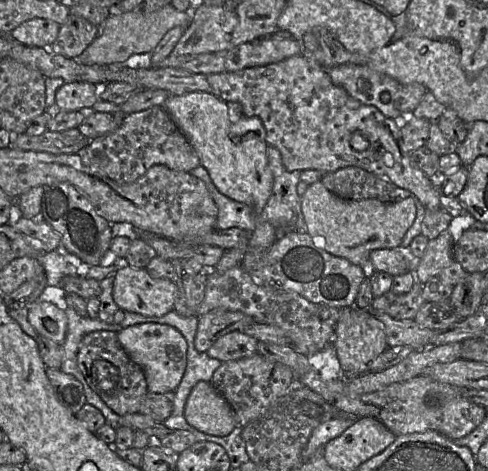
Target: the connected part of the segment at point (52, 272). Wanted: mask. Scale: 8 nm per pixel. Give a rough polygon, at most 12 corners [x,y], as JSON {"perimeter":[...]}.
{"perimeter":[[61,247],[39,260],[47,285],[86,276],[90,267]]}

